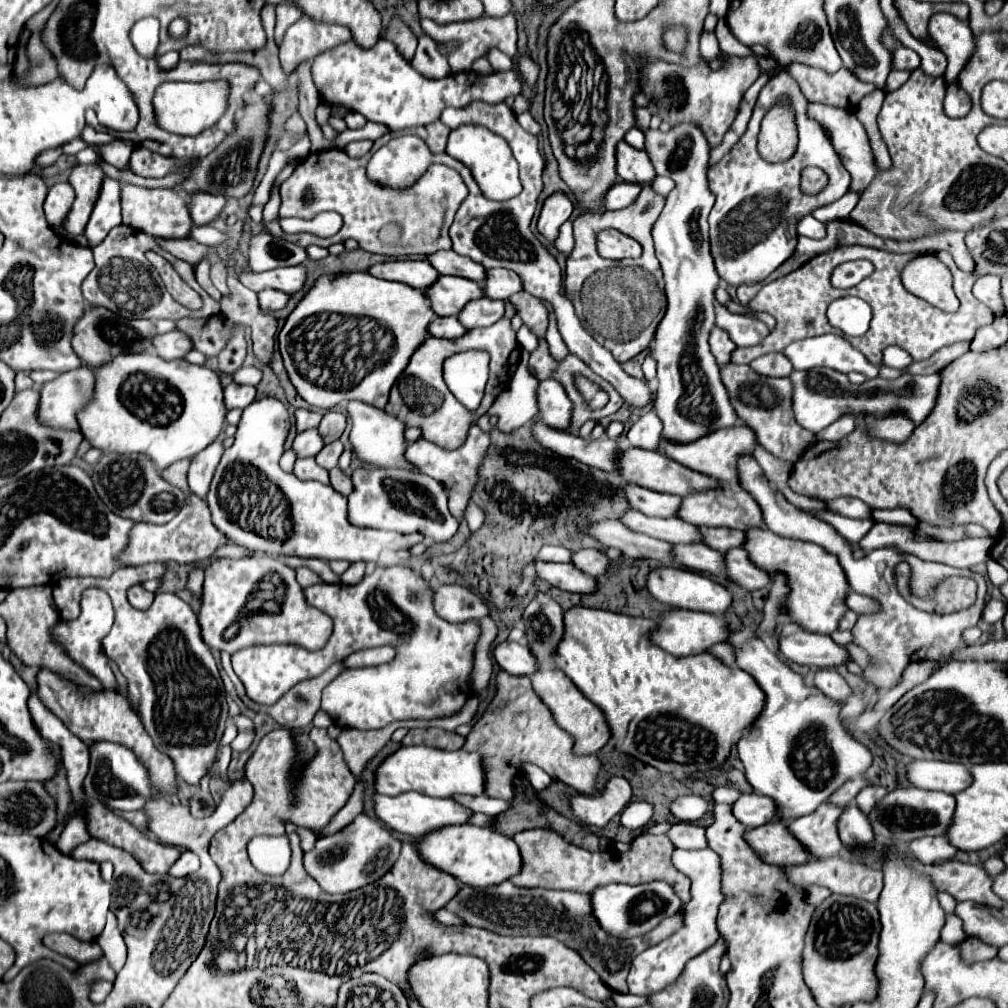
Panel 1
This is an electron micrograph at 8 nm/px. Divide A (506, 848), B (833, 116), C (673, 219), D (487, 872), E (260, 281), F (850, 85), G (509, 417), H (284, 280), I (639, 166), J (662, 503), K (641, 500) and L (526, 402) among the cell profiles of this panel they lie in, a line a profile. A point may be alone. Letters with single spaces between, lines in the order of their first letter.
A D
B
C
E H
F
G L
I
J K

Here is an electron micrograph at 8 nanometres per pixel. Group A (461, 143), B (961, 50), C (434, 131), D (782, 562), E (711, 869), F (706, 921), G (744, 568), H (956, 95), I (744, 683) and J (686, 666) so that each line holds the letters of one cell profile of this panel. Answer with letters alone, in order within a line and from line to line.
A
B
C
D
E F
G
H
I J

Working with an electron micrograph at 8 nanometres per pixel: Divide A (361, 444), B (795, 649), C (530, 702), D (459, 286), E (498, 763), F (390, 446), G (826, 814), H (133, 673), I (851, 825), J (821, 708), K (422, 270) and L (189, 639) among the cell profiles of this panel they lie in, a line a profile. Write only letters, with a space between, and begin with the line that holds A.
A F
B
C E
D
G
H L
I
J
K

